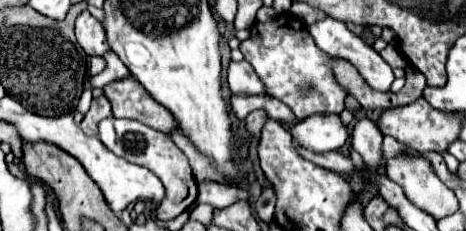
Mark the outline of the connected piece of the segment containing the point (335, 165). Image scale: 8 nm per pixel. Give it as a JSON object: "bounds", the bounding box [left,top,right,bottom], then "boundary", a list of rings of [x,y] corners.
{"bounds":[294,143,354,173],"boundary":[[[294,143],[294,149],[296,149],[298,155],[302,155],[306,161],[312,161],[314,165],[324,167],[324,169],[330,169],[330,171],[334,171],[334,173],[352,173],[352,171],[354,171],[354,165],[352,165],[350,157],[344,157],[344,155],[338,153],[338,151],[314,153],[314,151],[310,151],[310,149],[300,147],[298,143]]]}

